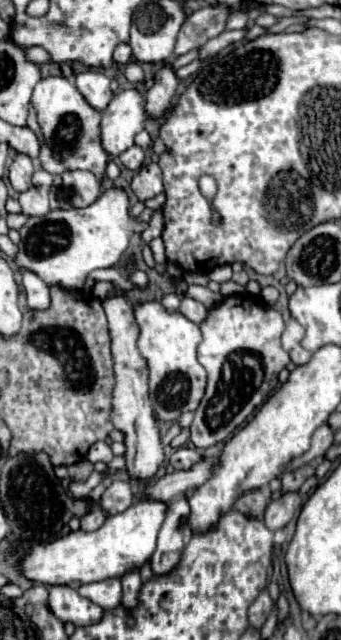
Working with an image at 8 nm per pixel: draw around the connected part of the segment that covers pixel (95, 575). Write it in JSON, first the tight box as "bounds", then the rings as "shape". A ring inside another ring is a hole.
{"bounds":[22,498,166,588],"shape":[[[146,498],[138,500],[128,510],[106,518],[102,528],[94,532],[76,530],[48,544],[34,544],[26,560],[22,562],[22,572],[30,580],[52,586],[64,584],[70,588],[100,582],[106,578],[122,578],[128,572],[140,570],[144,562],[150,562],[156,548],[156,536],[166,518],[166,512],[166,502]]]}

